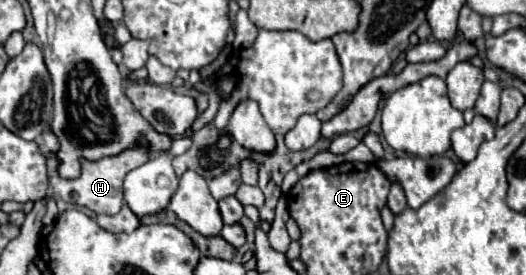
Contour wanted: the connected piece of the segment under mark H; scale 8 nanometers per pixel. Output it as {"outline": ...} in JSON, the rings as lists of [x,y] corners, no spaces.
{"outline":[[[48,127],[44,133],[44,139],[40,143],[40,151],[46,157],[46,165],[48,165],[48,185],[52,189],[54,195],[58,195],[64,203],[68,205],[80,205],[80,207],[88,207],[90,211],[94,211],[96,215],[106,213],[106,215],[116,215],[120,211],[120,207],[124,205],[124,197],[122,197],[122,181],[126,177],[128,171],[140,167],[142,163],[146,163],[150,159],[150,145],[144,137],[140,137],[136,147],[124,149],[118,155],[110,155],[110,157],[102,157],[100,161],[88,161],[88,159],[80,159],[80,175],[76,179],[64,179],[58,175],[58,153],[60,143],[58,137],[52,133],[52,129]]]}

